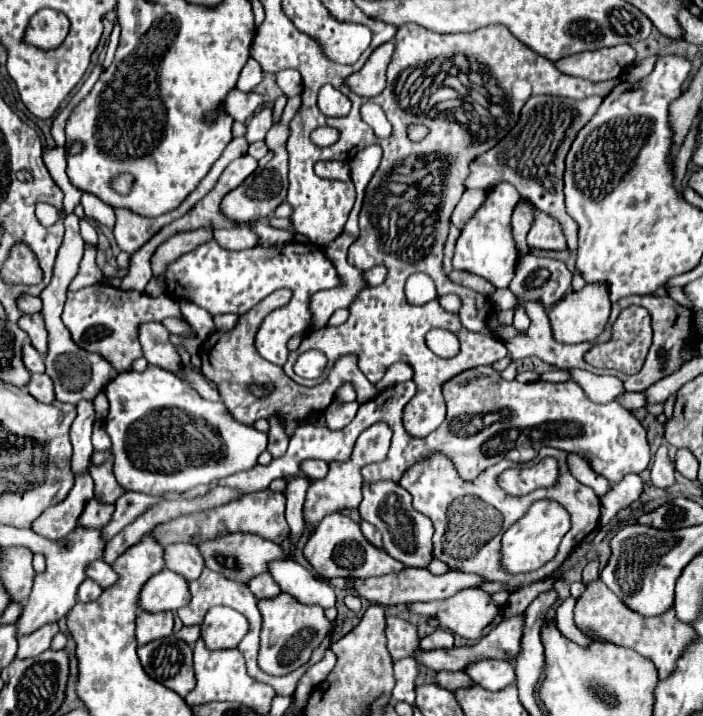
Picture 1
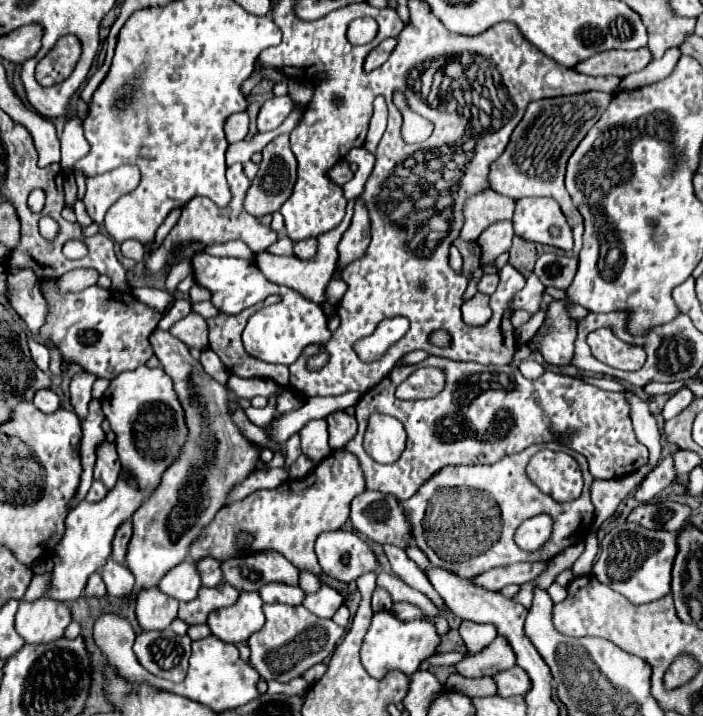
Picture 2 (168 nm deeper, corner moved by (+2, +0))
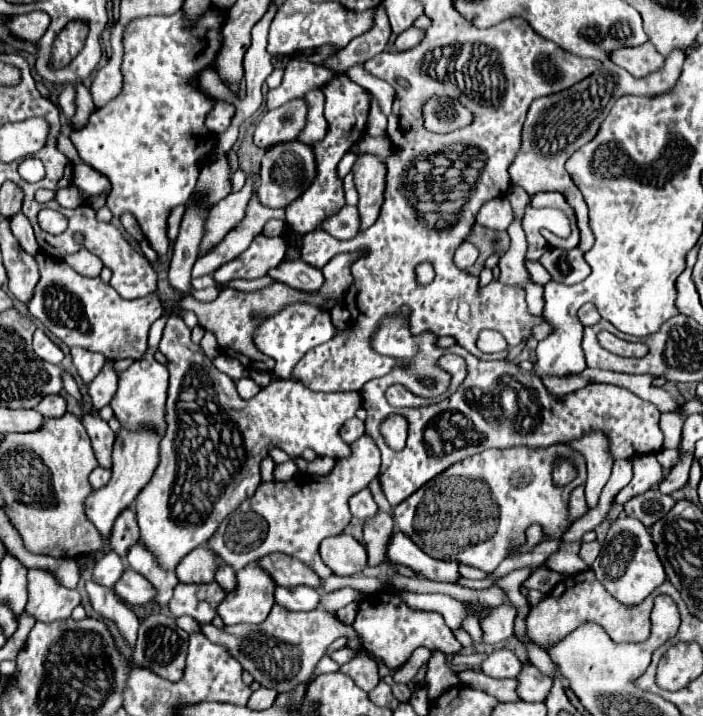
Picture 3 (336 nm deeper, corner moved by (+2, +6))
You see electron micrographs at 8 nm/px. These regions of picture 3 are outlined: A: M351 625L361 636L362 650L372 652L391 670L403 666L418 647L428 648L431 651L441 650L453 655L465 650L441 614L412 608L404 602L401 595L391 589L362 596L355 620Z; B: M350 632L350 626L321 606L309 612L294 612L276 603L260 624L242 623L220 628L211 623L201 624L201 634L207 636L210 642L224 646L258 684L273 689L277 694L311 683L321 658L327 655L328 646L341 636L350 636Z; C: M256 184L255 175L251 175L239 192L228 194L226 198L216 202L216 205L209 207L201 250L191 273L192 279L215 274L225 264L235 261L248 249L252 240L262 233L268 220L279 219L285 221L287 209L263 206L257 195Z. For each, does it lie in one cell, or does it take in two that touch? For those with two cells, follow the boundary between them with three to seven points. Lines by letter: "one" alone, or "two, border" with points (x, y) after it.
A: one
B: one
C: two, border (255, 188), (251, 191), (243, 216), (223, 238), (199, 255)

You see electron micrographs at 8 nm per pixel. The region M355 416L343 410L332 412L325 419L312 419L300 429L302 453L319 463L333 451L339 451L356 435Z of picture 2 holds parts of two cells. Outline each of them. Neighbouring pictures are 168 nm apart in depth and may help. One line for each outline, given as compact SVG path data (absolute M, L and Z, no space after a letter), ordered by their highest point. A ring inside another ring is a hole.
M339 410L332 412L325 419L329 432L329 445L333 447L333 451L339 451L356 435L357 421L355 416Z
M312 419L300 429L302 453L319 463L333 453L329 445L329 432L326 419Z

